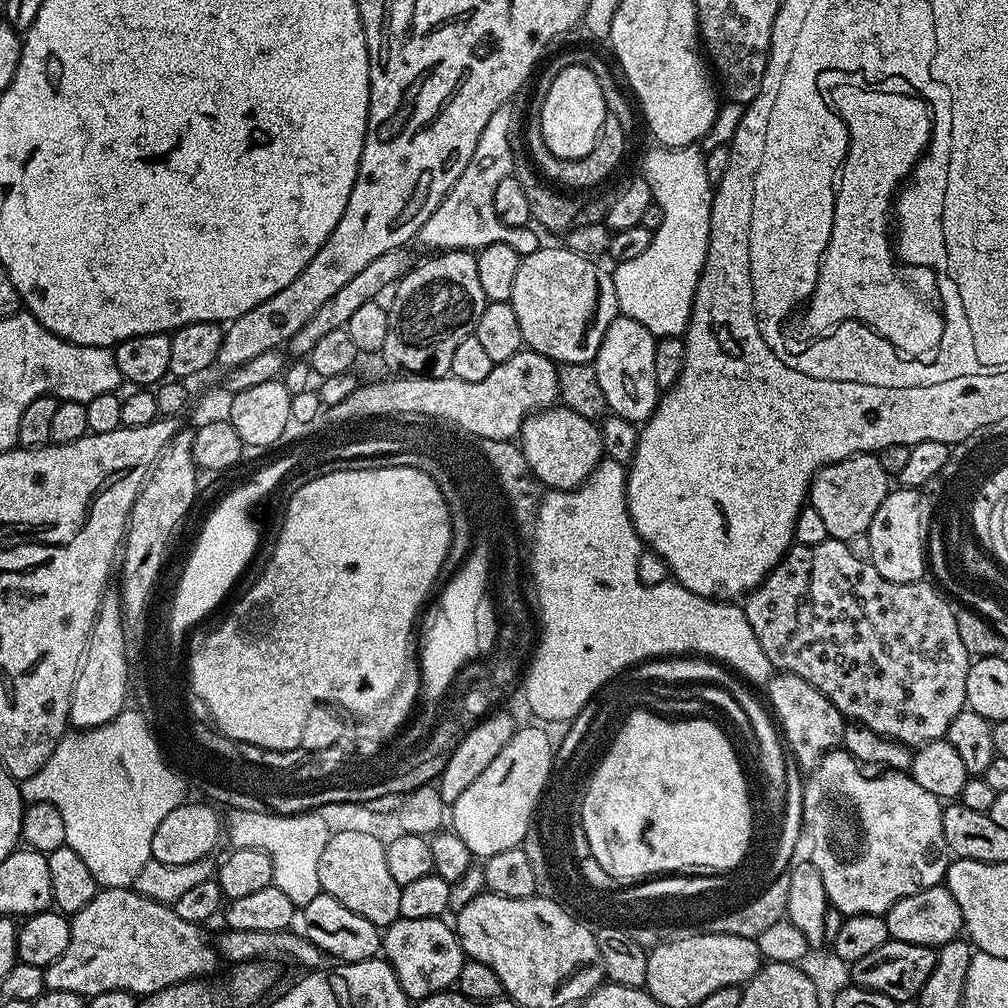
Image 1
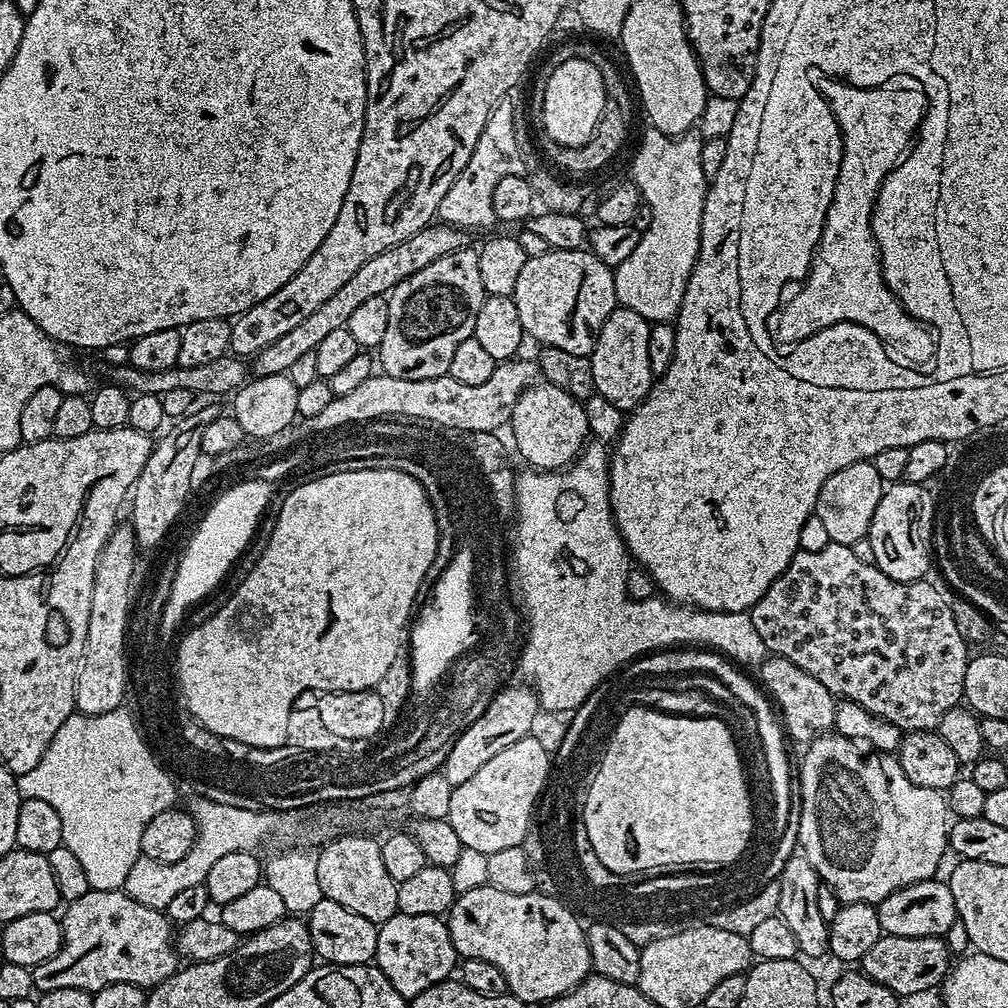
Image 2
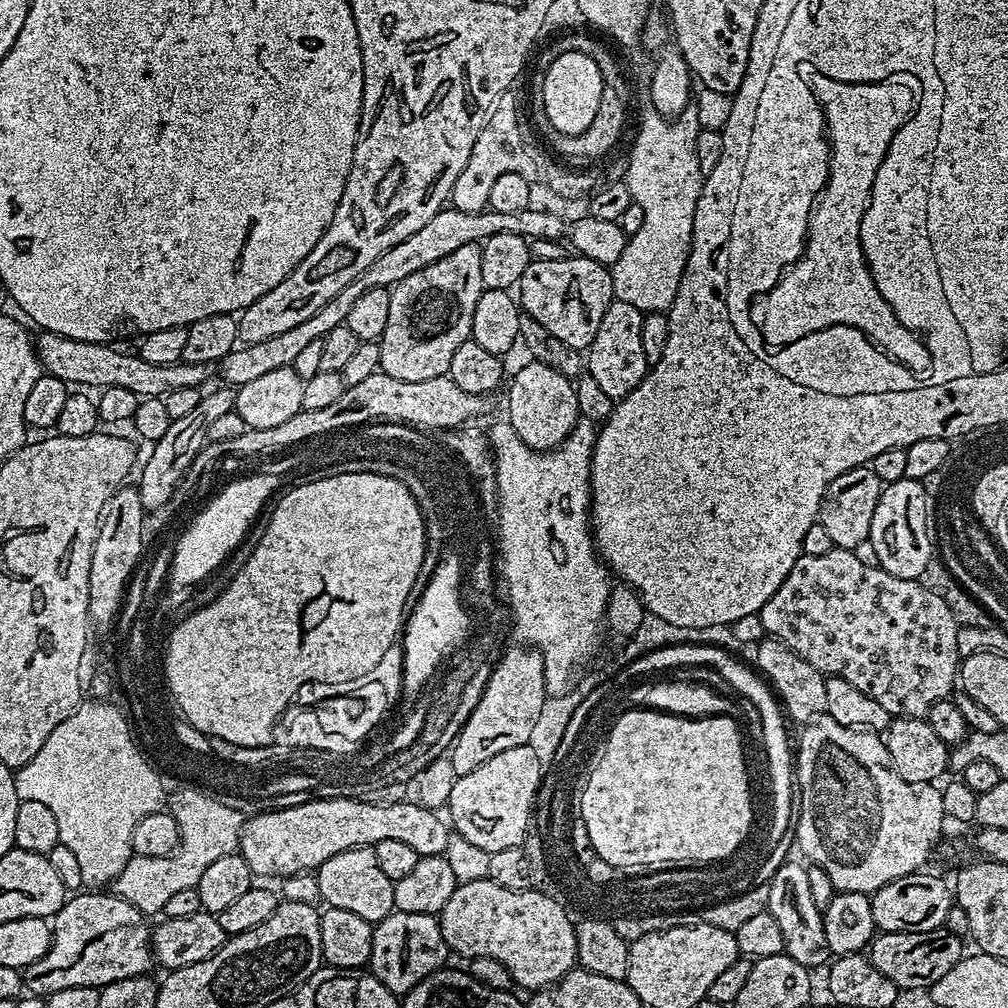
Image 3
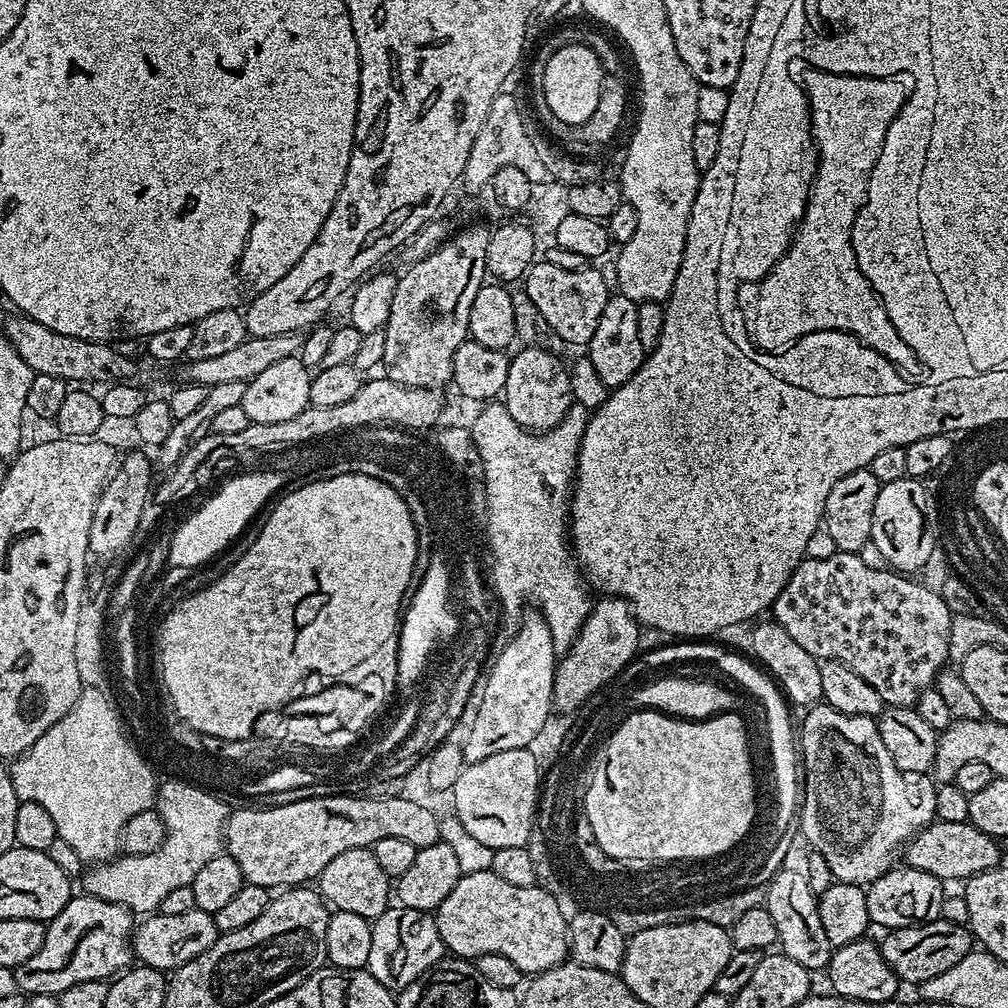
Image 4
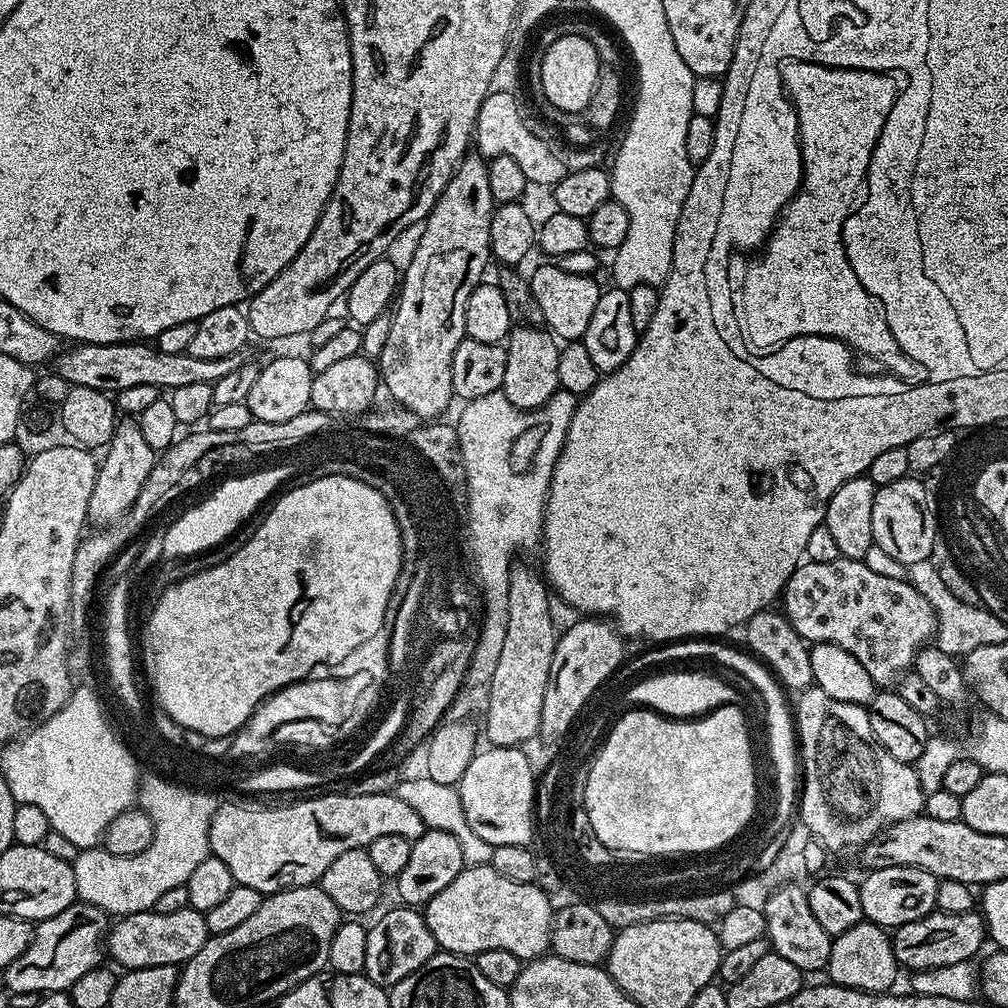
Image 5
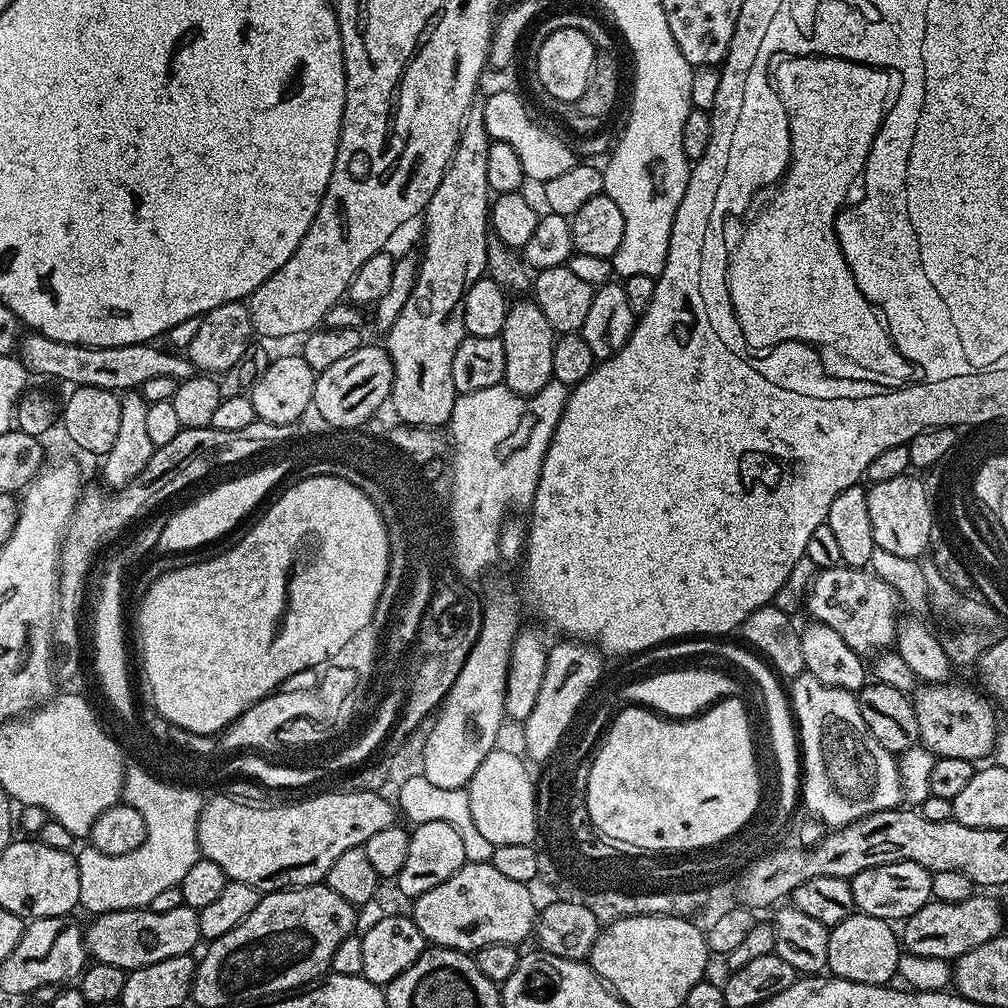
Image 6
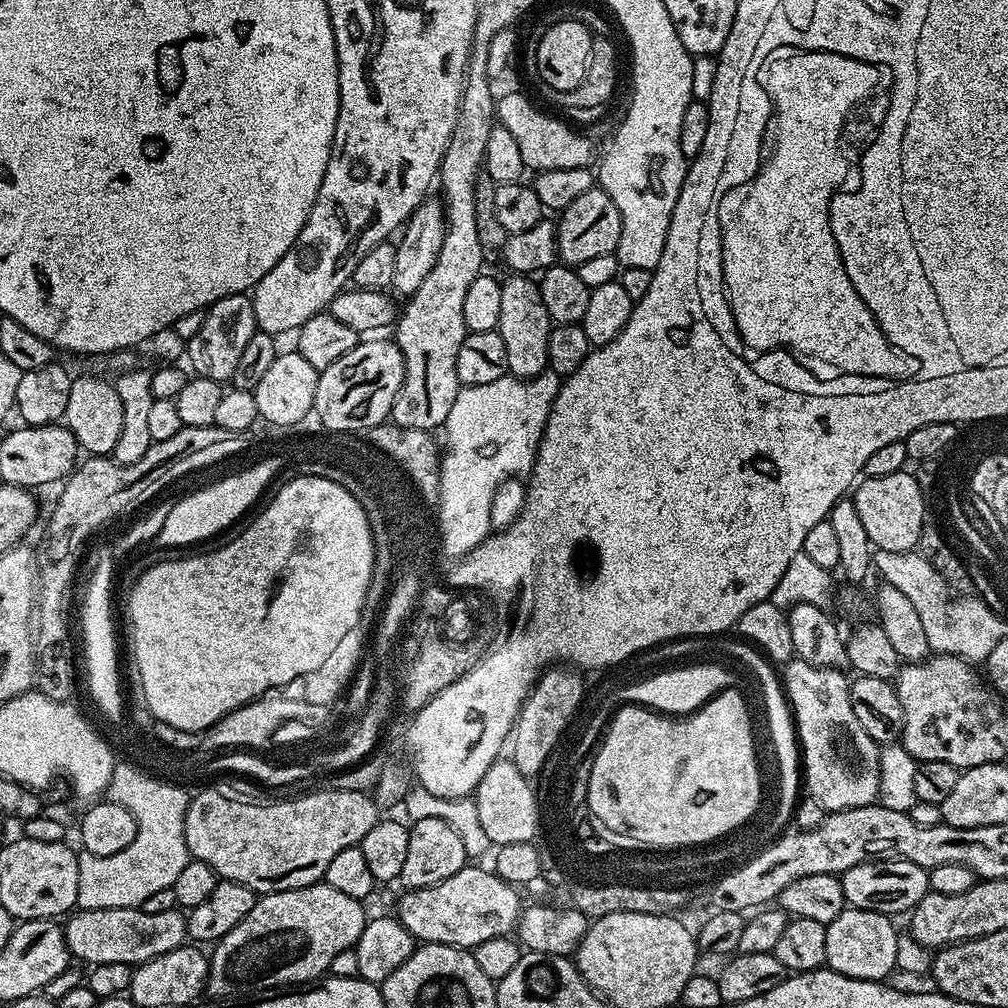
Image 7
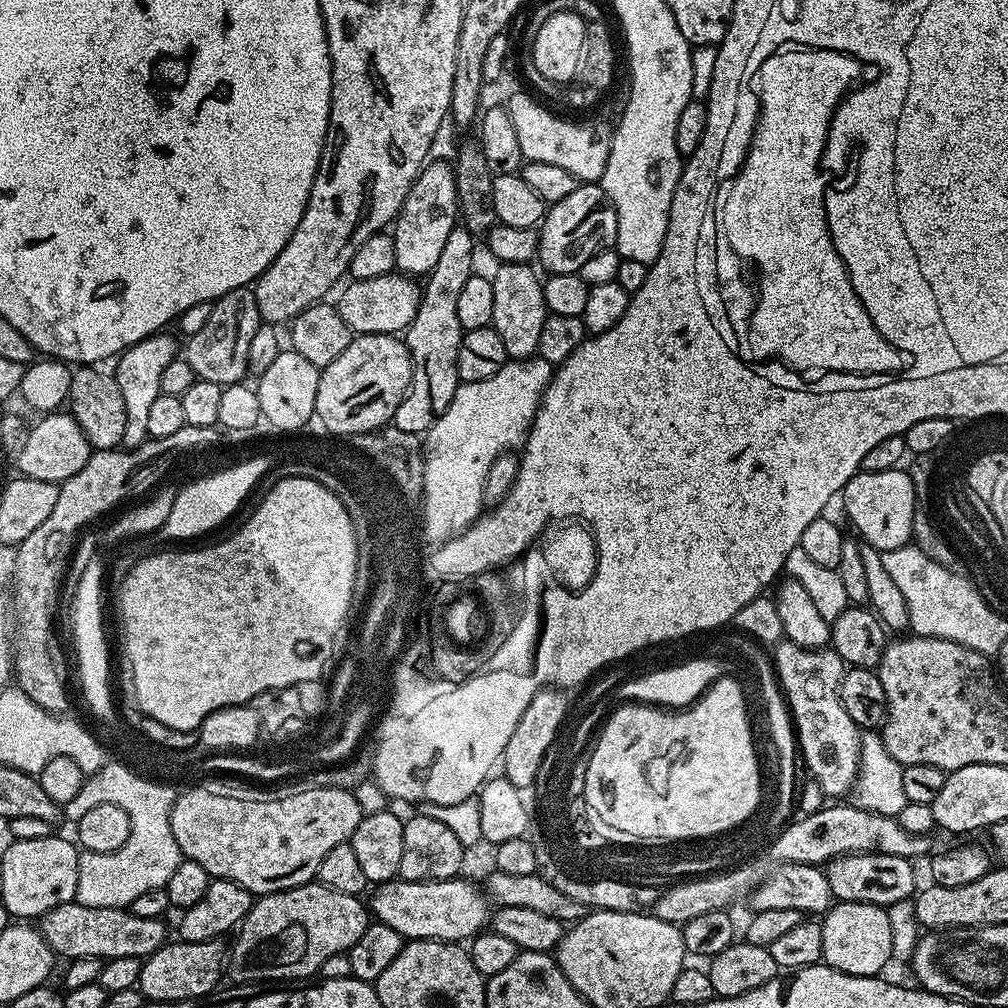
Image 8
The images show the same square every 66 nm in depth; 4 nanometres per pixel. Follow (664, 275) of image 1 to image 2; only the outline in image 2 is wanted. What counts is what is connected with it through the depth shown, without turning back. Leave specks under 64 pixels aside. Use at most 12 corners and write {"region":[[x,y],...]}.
{"region":[[699,131],[640,140],[650,226],[614,269],[619,307],[671,321],[700,253]]}

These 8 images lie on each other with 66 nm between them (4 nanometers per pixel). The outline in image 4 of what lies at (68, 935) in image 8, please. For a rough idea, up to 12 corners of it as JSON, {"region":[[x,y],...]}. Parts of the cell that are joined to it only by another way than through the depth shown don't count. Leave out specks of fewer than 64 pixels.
{"region":[[148,914],[132,954],[146,968],[180,968],[210,950],[215,915]]}

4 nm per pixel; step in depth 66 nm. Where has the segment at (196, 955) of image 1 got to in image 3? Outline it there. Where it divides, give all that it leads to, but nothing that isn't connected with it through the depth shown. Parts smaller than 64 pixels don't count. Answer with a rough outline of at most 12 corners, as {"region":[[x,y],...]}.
{"region":[[108,890],[72,894],[23,969],[47,998],[153,967],[150,920]]}

